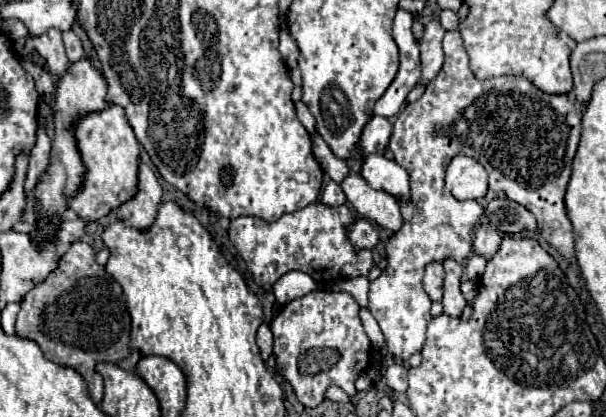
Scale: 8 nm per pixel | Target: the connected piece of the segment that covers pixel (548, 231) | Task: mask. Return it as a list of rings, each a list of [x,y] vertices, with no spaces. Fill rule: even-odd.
[[[451,30],[443,38],[445,64],[435,80],[431,80],[423,92],[423,96],[405,106],[405,110],[397,116],[393,124],[393,134],[389,140],[389,150],[395,154],[395,162],[409,172],[411,182],[411,198],[409,202],[399,202],[403,214],[403,226],[385,242],[387,268],[369,284],[369,310],[377,318],[381,332],[387,342],[387,350],[401,360],[409,360],[415,352],[421,352],[425,342],[425,330],[431,322],[431,300],[427,298],[421,278],[425,266],[431,262],[443,262],[447,258],[455,262],[465,262],[473,252],[473,232],[484,213],[483,208],[475,200],[459,201],[445,190],[445,171],[449,160],[459,154],[475,154],[479,162],[489,172],[489,188],[493,192],[505,192],[509,200],[525,206],[537,220],[537,228],[543,238],[557,248],[565,258],[573,258],[573,226],[567,218],[565,208],[565,190],[571,176],[571,164],[575,158],[575,150],[579,146],[581,136],[581,114],[575,104],[567,96],[549,96],[535,88],[527,78],[515,76],[499,76],[487,82],[479,82],[469,70],[469,58],[463,48],[461,34]]]

